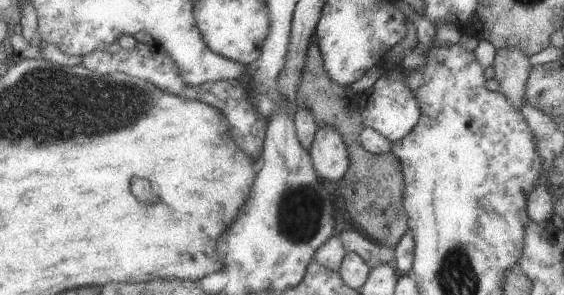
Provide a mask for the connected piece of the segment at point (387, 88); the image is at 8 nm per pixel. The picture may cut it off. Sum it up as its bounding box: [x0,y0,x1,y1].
[362,70,420,143]

